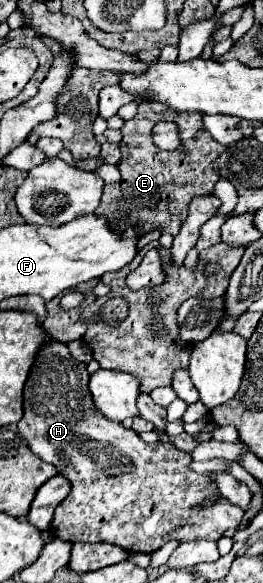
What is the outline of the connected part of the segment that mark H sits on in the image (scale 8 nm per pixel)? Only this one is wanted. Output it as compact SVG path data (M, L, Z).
M52 340L36 356L36 364L24 386L24 418L18 422L18 432L26 438L34 454L54 464L58 474L70 480L70 494L56 508L50 528L52 534L68 542L110 542L126 552L152 554L170 540L220 540L228 528L242 522L244 512L232 508L220 496L214 476L190 470L190 452L178 450L170 440L146 444L134 430L100 414L88 390L88 380L86 364L74 360L66 344Z

